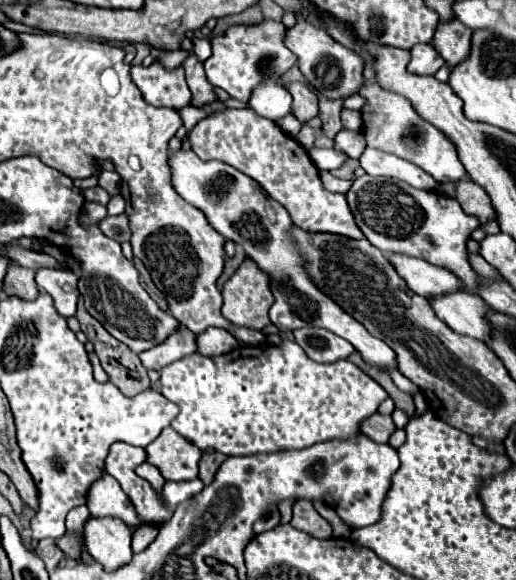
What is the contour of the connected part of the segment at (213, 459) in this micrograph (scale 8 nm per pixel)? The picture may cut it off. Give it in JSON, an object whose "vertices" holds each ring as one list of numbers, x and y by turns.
{"vertices":[[203,452,201,458,199,458,199,478,203,480,203,484,211,484,215,474,217,474,217,468,221,466,221,462,225,460,227,456,221,454,221,452]]}

